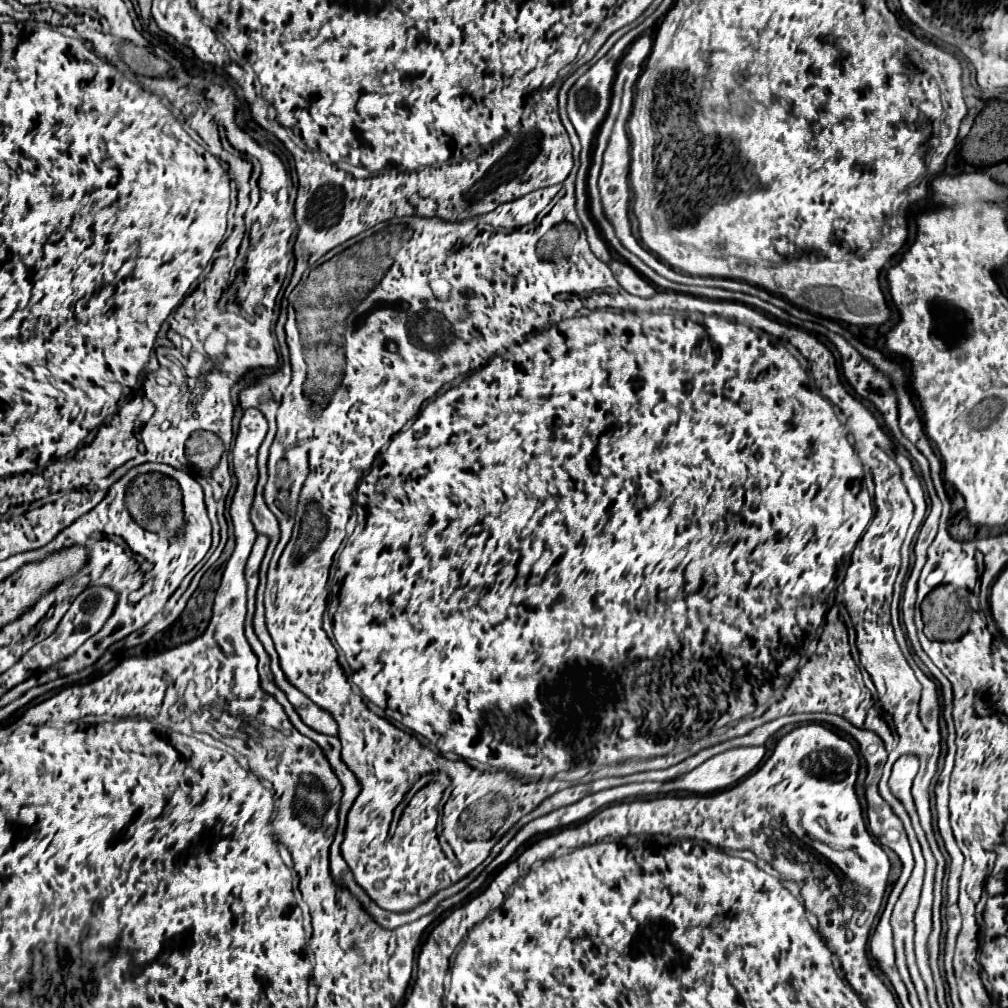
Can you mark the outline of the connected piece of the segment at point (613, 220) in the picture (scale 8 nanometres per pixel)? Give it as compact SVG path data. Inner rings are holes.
M598 184L598 190L600 190L600 198L602 198L602 208L604 208L604 214L606 214L606 218L610 220L610 224L614 226L618 240L624 244L624 248L628 248L632 254L636 254L642 262L646 262L648 266L652 266L652 268L654 268L660 276L664 276L664 278L668 278L668 280L672 280L672 282L680 282L680 284L718 287L727 290L730 289L732 291L744 292L742 294L747 293L754 295L752 294L754 286L745 282L723 278L693 277L688 276L688 274L680 274L680 272L672 270L672 268L670 268L668 264L664 264L660 258L656 258L654 254L650 254L648 250L644 250L644 248L642 248L642 244L640 244L640 242L632 236L632 230L630 230L630 220L628 220L628 204L630 204L630 190L628 190L628 184Z

